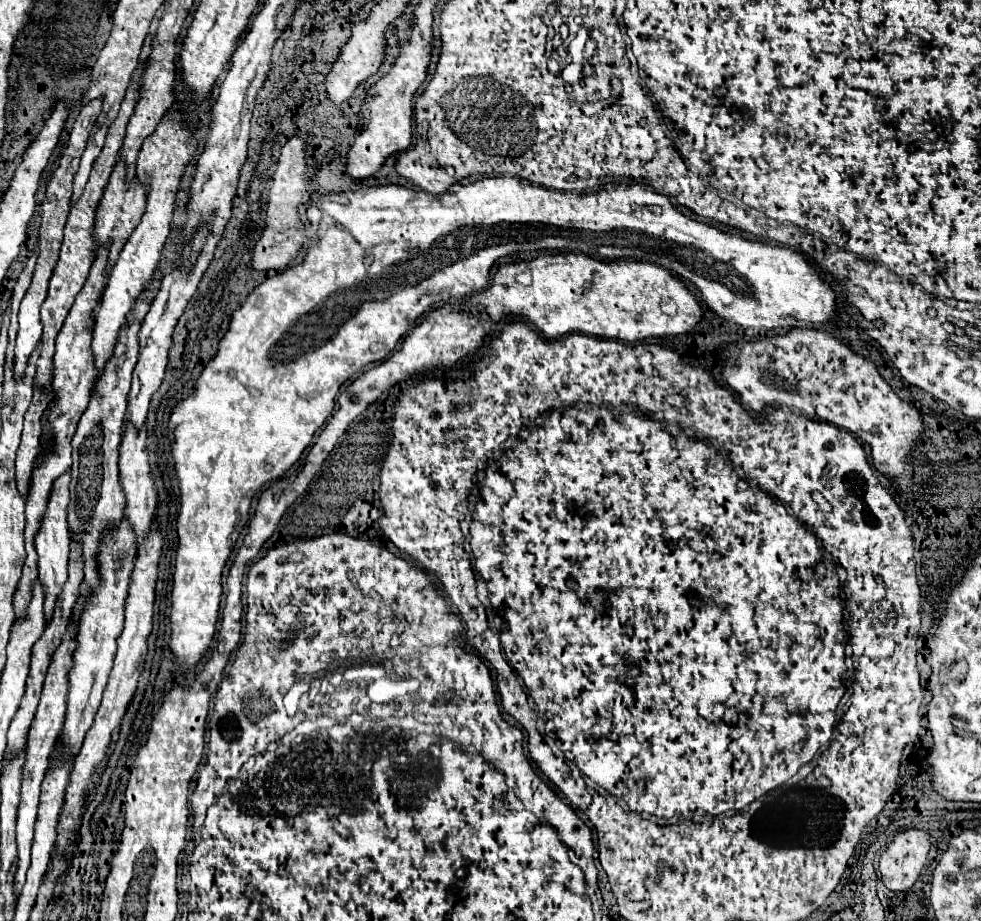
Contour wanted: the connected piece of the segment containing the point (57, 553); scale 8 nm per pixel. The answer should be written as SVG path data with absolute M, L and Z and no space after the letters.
M70 470L54 480L46 510L44 510L42 520L40 520L40 530L34 536L34 546L36 546L36 552L38 552L40 580L42 580L44 588L46 588L44 612L46 612L46 620L48 622L50 622L50 612L54 610L54 602L58 598L58 590L62 590L62 586L66 582L66 574L68 574L68 544L70 544L70 530L68 530L68 522L66 522L68 502L70 502L68 484L70 484Z

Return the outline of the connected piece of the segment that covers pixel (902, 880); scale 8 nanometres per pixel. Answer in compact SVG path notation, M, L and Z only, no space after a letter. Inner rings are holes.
M904 830L880 856L880 876L888 890L908 892L928 862L930 834L924 830Z

